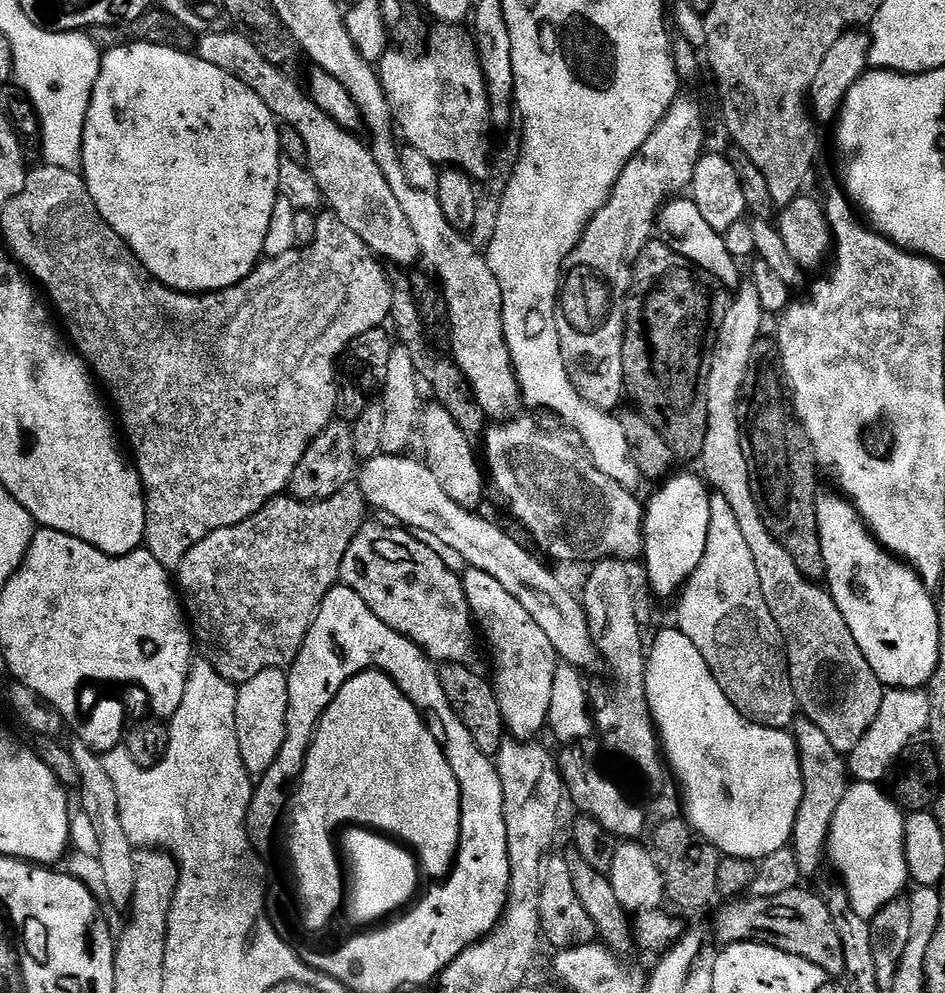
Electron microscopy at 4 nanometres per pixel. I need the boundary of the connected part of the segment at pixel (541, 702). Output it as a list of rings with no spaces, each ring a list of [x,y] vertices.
[[[468,568],[463,573],[464,594],[468,599],[468,609],[472,611],[475,623],[488,635],[488,644],[492,647],[492,664],[496,667],[494,687],[500,709],[504,715],[507,731],[521,742],[531,741],[540,731],[545,731],[550,714],[550,698],[554,694],[554,678],[558,675],[558,657],[554,646],[550,646],[550,638],[546,638],[542,626],[530,618],[526,606],[498,582],[498,578],[490,578],[490,574],[480,572],[476,568]]]

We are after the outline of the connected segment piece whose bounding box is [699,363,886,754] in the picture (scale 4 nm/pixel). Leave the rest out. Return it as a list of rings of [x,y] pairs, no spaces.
[[[709,363],[706,368],[706,383],[708,385],[708,425],[706,426],[706,442],[702,446],[702,454],[699,459],[699,463],[701,465],[704,464],[705,473],[703,472],[703,475],[706,477],[707,483],[711,485],[720,496],[726,498],[726,502],[730,502],[730,510],[734,510],[734,518],[738,518],[738,526],[741,527],[742,535],[746,538],[746,546],[750,546],[750,554],[754,554],[754,566],[758,566],[758,582],[762,582],[762,598],[766,598],[766,606],[770,606],[770,614],[774,614],[774,622],[778,622],[778,630],[782,630],[784,644],[788,647],[788,673],[792,679],[792,689],[796,695],[799,711],[807,716],[808,719],[812,720],[814,726],[818,726],[818,730],[822,730],[822,734],[826,734],[826,738],[830,738],[830,742],[834,742],[834,746],[841,754],[847,754],[851,752],[852,747],[860,741],[862,734],[866,734],[866,730],[870,730],[870,726],[879,721],[880,707],[886,698],[885,685],[881,684],[880,679],[874,674],[870,662],[866,662],[862,650],[858,650],[858,646],[852,637],[852,632],[846,626],[846,622],[842,618],[838,606],[832,600],[831,592],[828,591],[827,587],[820,585],[819,588],[814,582],[815,579],[806,577],[802,574],[798,562],[794,558],[790,558],[786,546],[784,546],[782,542],[776,540],[775,534],[768,528],[768,521],[764,519],[764,513],[761,512],[760,504],[756,500],[756,491],[752,489],[752,475],[748,472],[746,454],[742,450],[742,438],[740,437],[740,397],[744,395],[744,390],[738,390],[738,393],[736,393],[736,380],[732,380],[732,376],[726,380],[724,374],[718,372],[711,363]]]

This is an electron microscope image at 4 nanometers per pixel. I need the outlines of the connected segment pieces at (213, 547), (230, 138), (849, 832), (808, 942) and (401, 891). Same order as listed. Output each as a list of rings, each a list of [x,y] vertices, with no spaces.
[[[354,486],[338,490],[338,494],[334,494],[328,500],[319,502],[305,502],[293,498],[291,495],[281,494],[276,499],[271,500],[261,512],[246,518],[242,523],[222,530],[214,530],[214,534],[202,538],[202,542],[195,544],[184,555],[178,569],[178,575],[180,575],[180,580],[178,576],[178,592],[182,597],[182,607],[187,619],[190,621],[190,631],[195,643],[197,645],[205,644],[204,652],[202,652],[203,659],[212,663],[214,670],[218,674],[222,674],[222,678],[239,686],[250,682],[250,678],[254,678],[254,674],[262,674],[262,670],[270,670],[271,668],[287,669],[296,661],[302,646],[306,642],[306,634],[316,620],[317,610],[322,606],[328,591],[337,587],[340,580],[342,558],[346,558],[346,550],[350,550],[350,542],[354,542],[354,538],[360,533],[360,529],[364,527],[369,519],[368,512],[370,513],[368,501],[364,499],[359,489]]]
[[[123,44],[109,48],[101,55],[98,82],[92,91],[92,101],[88,107],[88,117],[84,127],[84,166],[82,175],[94,206],[106,224],[128,243],[129,250],[142,262],[142,266],[153,280],[173,288],[175,292],[203,294],[221,292],[224,288],[242,282],[261,263],[264,243],[270,230],[270,218],[274,218],[274,206],[281,195],[279,180],[280,128],[272,111],[242,83],[237,76],[202,62],[202,58],[191,51],[179,52],[168,44]]]
[[[849,783],[842,802],[838,802],[838,810],[834,810],[826,845],[830,864],[832,860],[848,883],[849,898],[868,900],[872,910],[883,909],[884,899],[888,902],[896,900],[902,893],[900,891],[910,884],[907,871],[902,870],[905,813],[880,787],[879,783]]]
[[[804,886],[785,890],[773,896],[740,898],[720,912],[716,920],[716,936],[721,945],[758,943],[774,946],[786,954],[806,958],[813,969],[832,976],[845,975],[842,938],[838,938],[837,917],[832,916],[828,904],[820,896],[807,892]]]
[[[375,830],[349,832],[352,833],[345,838],[344,844],[342,840],[347,863],[348,860],[352,863],[350,891],[346,896],[346,912],[349,912],[358,923],[364,924],[360,926],[368,926],[399,913],[417,895],[416,883],[422,880],[422,872],[415,855],[395,839]]]

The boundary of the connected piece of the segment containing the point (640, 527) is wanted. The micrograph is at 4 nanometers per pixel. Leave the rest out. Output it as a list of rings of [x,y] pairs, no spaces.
[[[528,420],[522,421],[520,428],[504,424],[501,428],[490,429],[484,440],[482,456],[491,487],[492,484],[496,487],[497,494],[508,503],[513,518],[532,535],[533,542],[540,548],[552,544],[560,560],[577,560],[591,566],[597,560],[619,558],[628,562],[631,556],[639,557],[644,550],[645,505],[636,501],[637,493],[628,492],[614,478],[606,478],[606,474],[594,466],[587,451],[576,444],[556,432],[543,432]]]

